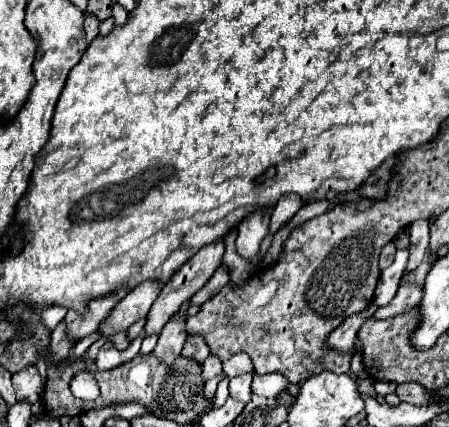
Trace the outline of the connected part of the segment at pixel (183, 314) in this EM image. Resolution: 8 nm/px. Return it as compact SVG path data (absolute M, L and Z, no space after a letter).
M191 298L183 302L183 306L179 308L179 312L165 324L161 336L159 336L159 342L153 350L153 354L165 362L167 366L173 364L173 360L177 358L177 354L181 354L181 348L183 348L183 342L187 338L187 332L185 332L185 320L187 320L187 310L189 310L189 304L191 304Z

